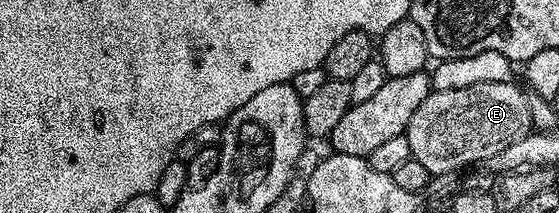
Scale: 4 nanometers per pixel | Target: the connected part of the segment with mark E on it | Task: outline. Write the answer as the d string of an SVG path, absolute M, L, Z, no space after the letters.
M514 81L501 84L473 84L473 88L457 88L456 90L432 89L431 94L417 112L413 112L413 120L409 120L406 136L409 140L411 157L428 169L431 176L441 174L454 175L462 166L471 166L474 162L486 163L495 158L509 144L517 144L526 134L532 133L533 127L529 116L527 94L515 87Z

